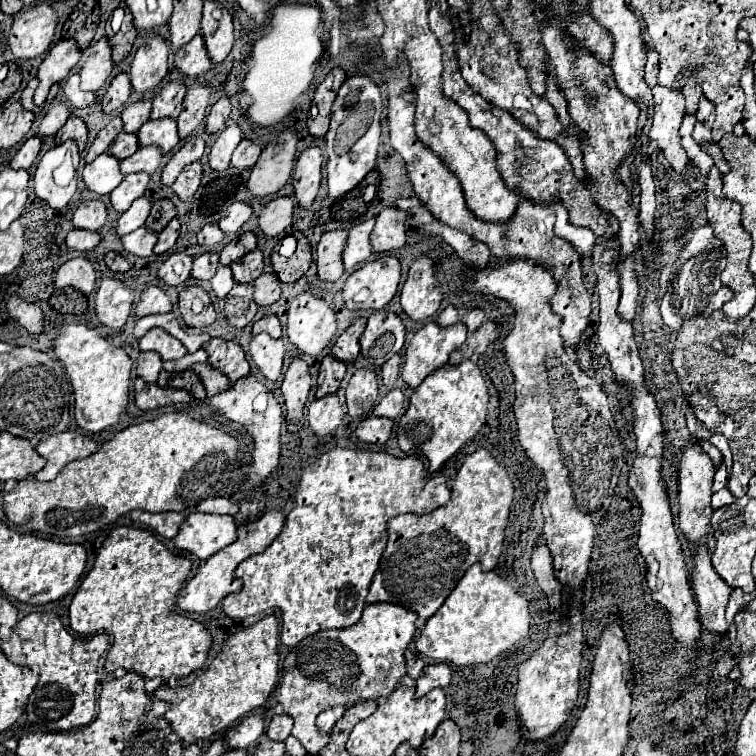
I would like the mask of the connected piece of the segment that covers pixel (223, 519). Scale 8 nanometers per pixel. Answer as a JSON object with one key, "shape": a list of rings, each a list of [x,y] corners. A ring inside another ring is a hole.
{"shape":[[[190,513],[174,539],[176,549],[194,553],[200,559],[208,559],[236,539],[236,521],[230,515]]]}

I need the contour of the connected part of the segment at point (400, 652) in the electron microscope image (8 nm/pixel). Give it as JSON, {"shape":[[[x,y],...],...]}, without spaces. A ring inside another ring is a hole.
{"shape":[[[370,603],[358,623],[346,629],[328,629],[302,639],[284,659],[282,679],[276,687],[276,699],[284,705],[284,713],[294,719],[292,735],[310,755],[330,741],[329,733],[320,733],[314,725],[318,713],[328,707],[352,707],[358,699],[386,699],[400,679],[406,675],[404,651],[408,649],[418,615],[394,603]]]}

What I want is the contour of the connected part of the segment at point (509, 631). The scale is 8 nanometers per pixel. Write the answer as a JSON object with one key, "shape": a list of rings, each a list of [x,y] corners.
{"shape":[[[476,563],[460,579],[458,587],[454,587],[440,611],[436,611],[436,615],[432,615],[432,619],[426,621],[424,631],[416,639],[416,649],[418,653],[438,663],[488,663],[506,649],[510,649],[516,641],[526,637],[528,625],[528,601],[522,595],[518,595],[512,589],[512,585],[498,573],[484,573],[480,569],[480,563]]]}

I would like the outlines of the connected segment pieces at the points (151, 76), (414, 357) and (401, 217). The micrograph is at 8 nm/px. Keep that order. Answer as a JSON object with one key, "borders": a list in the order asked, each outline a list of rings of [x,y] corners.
{"borders":[[[[150,35],[148,43],[134,53],[130,83],[132,89],[142,93],[156,87],[168,73],[168,45],[162,35]]],[[[428,321],[422,325],[410,345],[406,347],[404,365],[402,365],[402,379],[408,387],[418,387],[418,383],[436,371],[438,367],[446,365],[450,353],[466,341],[468,329],[462,325],[452,327],[438,327],[436,321]]],[[[384,207],[378,217],[374,231],[370,235],[372,249],[376,253],[400,249],[406,243],[406,221],[410,219],[410,211],[402,211],[398,207]]]]}

